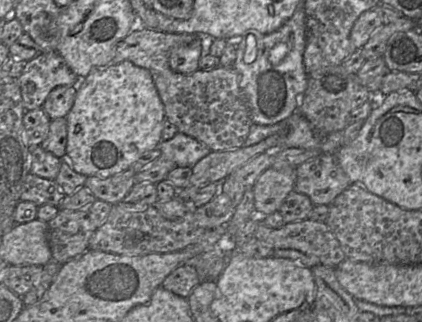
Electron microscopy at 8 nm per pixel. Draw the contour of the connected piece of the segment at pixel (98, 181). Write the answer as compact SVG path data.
M129 168L107 178L87 176L84 183L97 199L117 204L131 191L135 185L135 172Z

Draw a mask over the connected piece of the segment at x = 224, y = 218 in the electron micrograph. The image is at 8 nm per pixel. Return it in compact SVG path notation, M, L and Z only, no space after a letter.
M221 192L208 203L193 209L195 217L202 227L214 229L218 226L226 226L231 220L235 208L230 197Z

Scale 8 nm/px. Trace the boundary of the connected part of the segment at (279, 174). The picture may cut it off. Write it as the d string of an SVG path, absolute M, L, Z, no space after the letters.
M268 168L256 179L252 190L255 210L265 215L279 211L285 198L294 190L296 168Z

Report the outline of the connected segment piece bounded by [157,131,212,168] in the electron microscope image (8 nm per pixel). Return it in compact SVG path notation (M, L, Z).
M180 131L169 140L161 141L157 147L161 156L174 161L178 167L190 168L212 151L204 143Z

